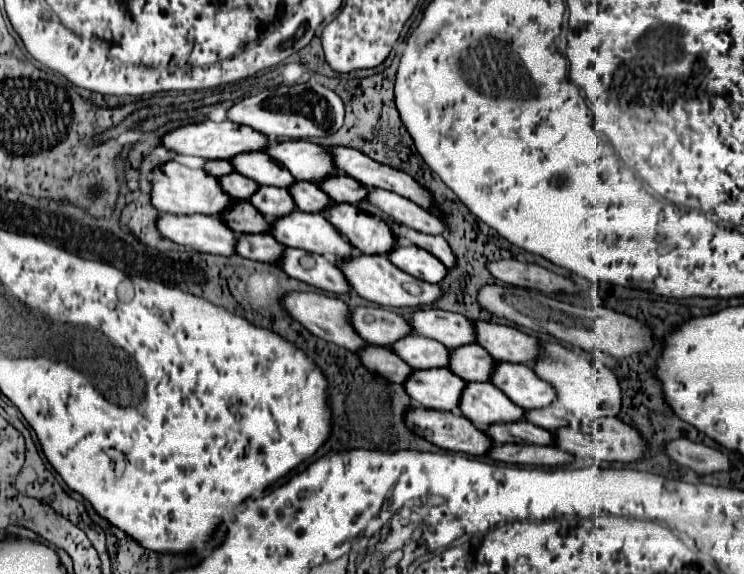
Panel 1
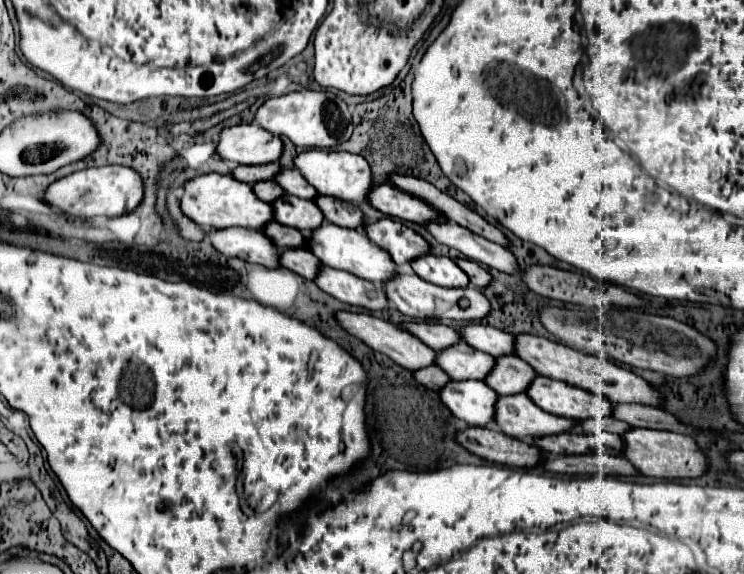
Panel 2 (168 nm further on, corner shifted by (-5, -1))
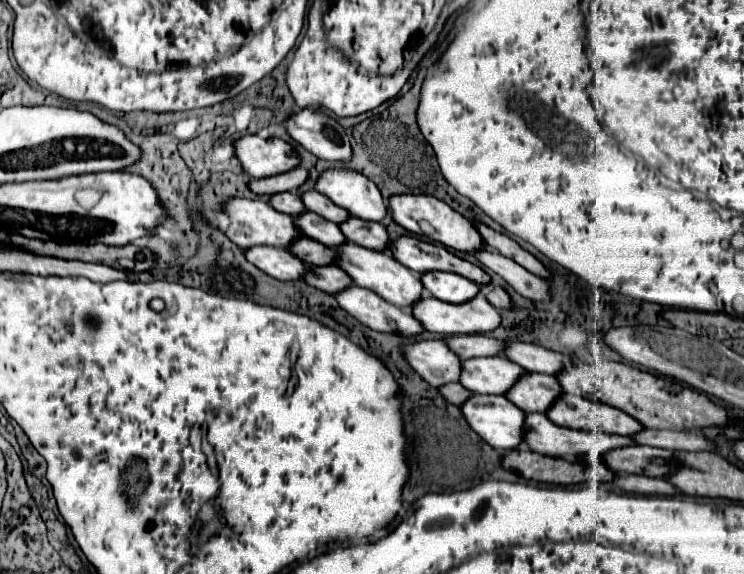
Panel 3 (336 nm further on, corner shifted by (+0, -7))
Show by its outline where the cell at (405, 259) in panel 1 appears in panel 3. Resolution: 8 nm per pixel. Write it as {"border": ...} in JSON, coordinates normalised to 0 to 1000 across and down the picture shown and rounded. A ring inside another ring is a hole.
{"border":[[[577,472],[577,476],[566,479],[566,486],[569,486],[569,500],[574,507],[579,507],[579,514],[585,521],[612,528],[612,531],[628,528],[644,510],[641,493],[636,493],[620,479],[609,479],[609,476]]]}

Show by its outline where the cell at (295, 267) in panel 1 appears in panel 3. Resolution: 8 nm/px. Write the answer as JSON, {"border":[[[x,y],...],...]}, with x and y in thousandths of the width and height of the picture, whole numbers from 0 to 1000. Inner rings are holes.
{"border":[[[480,497],[469,500],[469,507],[458,507],[458,514],[453,514],[453,524],[464,535],[464,542],[501,577],[536,580],[542,587],[555,587],[571,577],[571,570],[550,542],[520,528],[496,503],[485,503]]]}

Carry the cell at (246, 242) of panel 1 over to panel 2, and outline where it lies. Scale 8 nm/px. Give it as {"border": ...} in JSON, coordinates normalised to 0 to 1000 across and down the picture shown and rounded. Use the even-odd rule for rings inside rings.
{"border":[[[395,430],[395,434],[384,434],[376,441],[376,462],[411,486],[422,486],[427,476],[430,455],[414,434]]]}

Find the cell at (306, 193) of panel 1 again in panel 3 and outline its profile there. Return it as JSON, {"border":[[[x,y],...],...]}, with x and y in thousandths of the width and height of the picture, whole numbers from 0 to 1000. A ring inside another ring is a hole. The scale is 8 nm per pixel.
{"border":[[[469,382],[469,389],[456,392],[458,402],[464,402],[464,413],[477,423],[485,427],[491,434],[501,434],[501,437],[520,437],[526,413],[517,399],[517,392],[512,389],[501,389],[501,385],[491,385],[491,382]]]}

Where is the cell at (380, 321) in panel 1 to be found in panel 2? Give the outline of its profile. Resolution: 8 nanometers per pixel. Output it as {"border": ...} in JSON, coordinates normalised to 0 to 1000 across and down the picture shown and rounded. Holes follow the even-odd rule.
{"border":[[[540,559],[535,563],[543,577],[554,580],[556,587],[562,587],[567,598],[573,594],[573,601],[583,611],[591,611],[602,601],[610,601],[618,594],[616,577],[602,570],[602,566],[591,566],[591,563],[570,563],[570,559]]]}

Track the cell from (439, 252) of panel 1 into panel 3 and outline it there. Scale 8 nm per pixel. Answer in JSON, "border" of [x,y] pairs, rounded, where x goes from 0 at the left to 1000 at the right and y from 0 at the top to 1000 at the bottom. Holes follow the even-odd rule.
{"border":[[[652,497],[647,500],[647,510],[657,521],[657,528],[663,528],[663,535],[668,538],[687,538],[690,535],[690,524],[684,517],[684,510],[676,503],[676,500],[668,500],[668,497]]]}

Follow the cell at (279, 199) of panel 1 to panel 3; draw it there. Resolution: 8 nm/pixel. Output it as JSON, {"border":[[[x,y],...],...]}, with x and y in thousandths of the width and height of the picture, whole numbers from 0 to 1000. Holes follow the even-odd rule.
{"border":[[[413,368],[397,382],[399,382],[399,395],[405,395],[405,406],[413,409],[415,416],[423,416],[440,430],[456,430],[466,423],[466,413],[458,406],[453,389],[431,382],[426,378],[426,371]]]}

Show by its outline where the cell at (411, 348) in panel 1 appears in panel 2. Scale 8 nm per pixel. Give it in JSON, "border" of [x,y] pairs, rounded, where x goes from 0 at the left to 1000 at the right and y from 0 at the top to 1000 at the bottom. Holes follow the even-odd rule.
{"border":[[[624,594],[610,598],[586,615],[583,632],[602,650],[605,660],[651,660],[664,636],[664,622],[634,608]]]}

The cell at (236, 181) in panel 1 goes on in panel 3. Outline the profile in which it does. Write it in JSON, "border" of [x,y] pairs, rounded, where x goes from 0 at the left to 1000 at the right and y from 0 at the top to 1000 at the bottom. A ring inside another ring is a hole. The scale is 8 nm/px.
{"border":[[[394,333],[394,336],[372,336],[364,340],[364,357],[378,368],[378,371],[388,371],[388,375],[405,375],[405,368],[410,371],[410,357],[405,350],[405,343]]]}

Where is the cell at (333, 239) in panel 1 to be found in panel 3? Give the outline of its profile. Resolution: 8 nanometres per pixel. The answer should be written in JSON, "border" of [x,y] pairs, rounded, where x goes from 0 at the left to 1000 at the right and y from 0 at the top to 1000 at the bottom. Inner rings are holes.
{"border":[[[464,423],[464,430],[456,430],[458,437],[458,469],[469,472],[469,479],[474,479],[474,490],[483,500],[499,503],[507,514],[512,514],[517,524],[523,524],[526,531],[534,531],[539,538],[550,538],[555,535],[555,528],[560,528],[569,514],[569,493],[566,493],[566,479],[560,479],[558,472],[542,465],[523,437],[491,437],[474,423]]]}

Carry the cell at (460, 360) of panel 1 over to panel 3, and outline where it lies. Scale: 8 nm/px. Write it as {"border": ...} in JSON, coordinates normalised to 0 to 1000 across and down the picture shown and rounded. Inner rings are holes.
{"border":[[[711,653],[706,667],[695,667],[684,692],[706,720],[735,720],[735,713],[757,688],[757,678],[743,653]]]}

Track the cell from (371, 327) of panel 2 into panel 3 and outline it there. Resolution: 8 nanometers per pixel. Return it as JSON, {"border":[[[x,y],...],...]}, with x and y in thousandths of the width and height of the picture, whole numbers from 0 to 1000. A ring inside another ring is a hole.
{"border":[[[598,591],[590,594],[560,594],[542,608],[550,636],[582,674],[614,667],[620,657],[622,629],[612,611],[603,608]]]}

